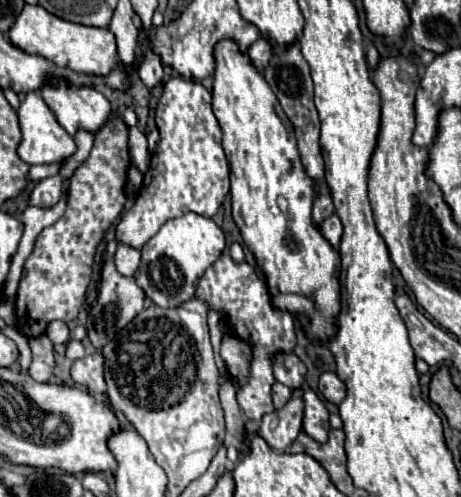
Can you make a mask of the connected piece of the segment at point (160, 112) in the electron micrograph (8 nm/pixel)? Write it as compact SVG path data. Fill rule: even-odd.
M176 76L164 84L156 108L160 142L152 154L148 172L134 206L116 224L118 242L142 248L160 226L186 212L212 218L230 190L230 168L222 150L222 132L212 112L212 94L194 80Z

